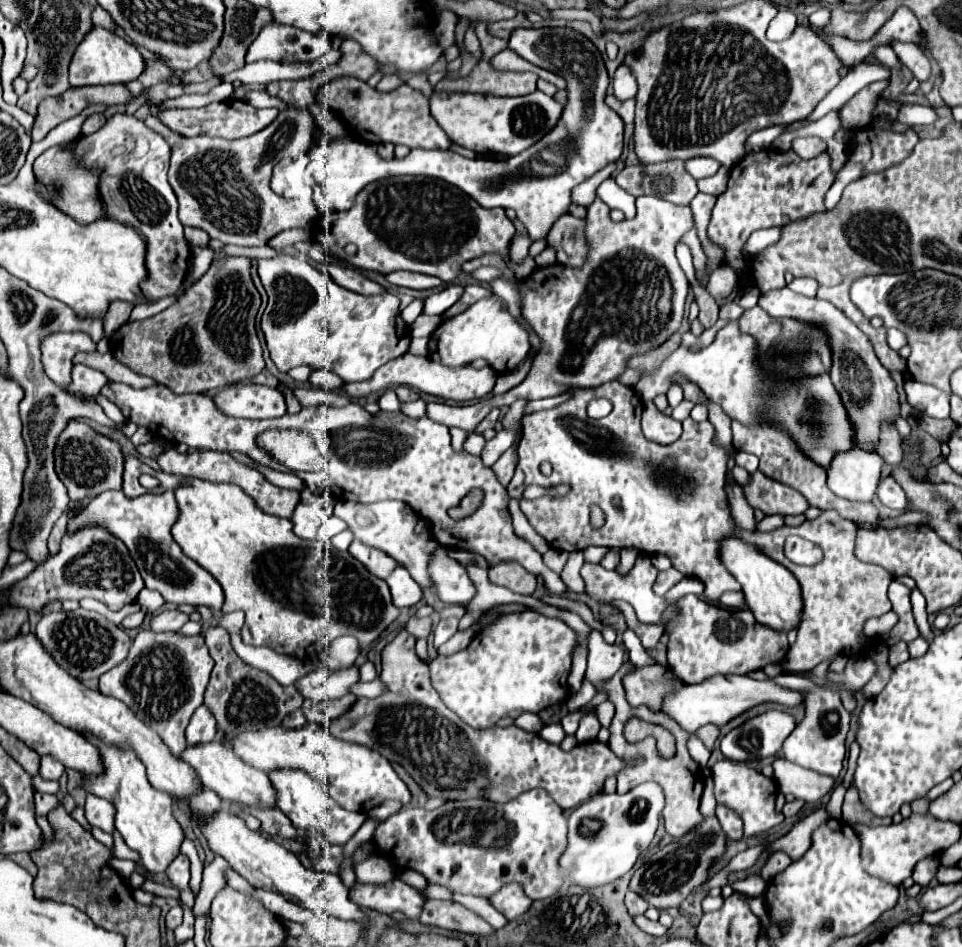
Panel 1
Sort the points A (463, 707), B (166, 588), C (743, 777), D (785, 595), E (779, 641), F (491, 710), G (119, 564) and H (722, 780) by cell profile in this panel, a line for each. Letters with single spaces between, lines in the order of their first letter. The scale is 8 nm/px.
A F
B
C H
D
E
G

